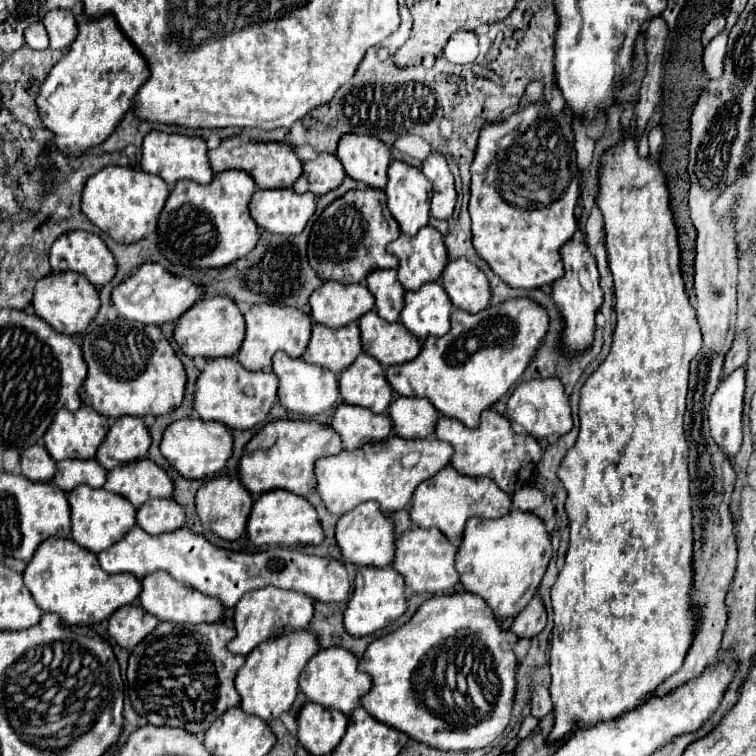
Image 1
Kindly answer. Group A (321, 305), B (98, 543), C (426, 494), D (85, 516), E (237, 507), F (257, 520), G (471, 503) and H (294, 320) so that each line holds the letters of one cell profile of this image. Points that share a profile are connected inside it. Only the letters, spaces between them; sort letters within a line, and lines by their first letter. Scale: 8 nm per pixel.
A
B D
C G
E
F
H

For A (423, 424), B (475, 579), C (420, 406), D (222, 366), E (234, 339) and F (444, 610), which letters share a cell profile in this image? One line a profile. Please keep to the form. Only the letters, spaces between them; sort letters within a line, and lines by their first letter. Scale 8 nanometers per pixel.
A C
B
D
E
F

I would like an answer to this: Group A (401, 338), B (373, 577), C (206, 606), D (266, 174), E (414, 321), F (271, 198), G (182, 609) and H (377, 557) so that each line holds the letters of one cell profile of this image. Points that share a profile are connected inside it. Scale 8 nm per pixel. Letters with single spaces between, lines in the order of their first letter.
A
B
C G
D
E
F
H

